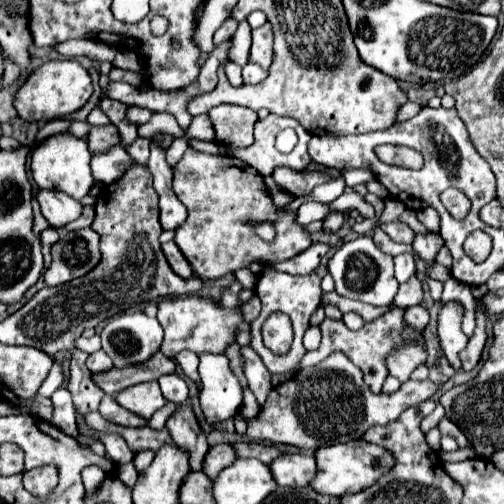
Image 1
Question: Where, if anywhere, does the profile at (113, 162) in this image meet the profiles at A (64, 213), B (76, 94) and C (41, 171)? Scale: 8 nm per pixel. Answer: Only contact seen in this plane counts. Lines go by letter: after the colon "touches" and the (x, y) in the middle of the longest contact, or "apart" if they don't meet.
A: apart
B: apart
C: touches (91, 168)

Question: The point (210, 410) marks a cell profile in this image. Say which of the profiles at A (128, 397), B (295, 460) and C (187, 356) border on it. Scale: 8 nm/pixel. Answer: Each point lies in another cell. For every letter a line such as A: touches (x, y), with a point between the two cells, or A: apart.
A: apart
B: apart
C: touches (197, 367)

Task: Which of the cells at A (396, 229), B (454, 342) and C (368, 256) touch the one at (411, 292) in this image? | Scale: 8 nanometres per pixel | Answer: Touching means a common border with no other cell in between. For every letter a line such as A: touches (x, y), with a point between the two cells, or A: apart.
A: apart
B: apart
C: touches (396, 294)

